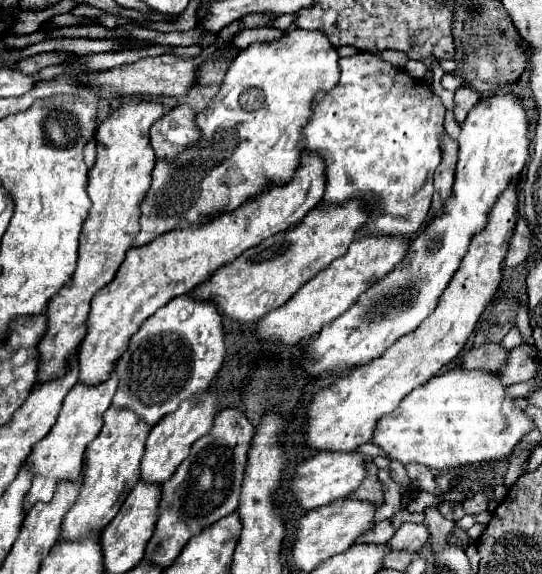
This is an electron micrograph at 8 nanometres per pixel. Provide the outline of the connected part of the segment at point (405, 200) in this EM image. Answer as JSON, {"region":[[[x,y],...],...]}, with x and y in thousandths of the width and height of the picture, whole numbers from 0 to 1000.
{"region":[[[661,92],[653,99],[638,99],[638,103],[627,103],[627,120],[631,120],[631,131],[627,131],[627,141],[624,148],[601,162],[601,166],[587,166],[583,169],[583,183],[579,183],[579,200],[568,214],[568,221],[561,221],[561,242],[565,242],[565,256],[568,263],[579,263],[587,267],[598,280],[601,280],[601,336],[598,336],[598,347],[594,347],[594,357],[613,357],[613,354],[631,354],[631,350],[642,350],[642,347],[653,347],[653,343],[683,343],[683,350],[690,354],[690,371],[694,378],[672,392],[672,399],[661,406],[661,413],[672,413],[672,409],[764,409],[775,402],[779,389],[786,385],[790,378],[790,368],[793,368],[793,350],[797,350],[797,319],[801,319],[801,298],[804,291],[812,287],[815,280],[815,253],[812,246],[819,242],[823,228],[819,228],[819,200],[823,200],[823,186],[815,183],[812,169],[801,166],[790,148],[782,148],[779,141],[756,134],[745,120],[734,120],[727,113],[720,113],[716,106],[701,103],[697,96],[690,92]]]}

